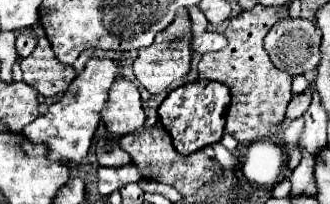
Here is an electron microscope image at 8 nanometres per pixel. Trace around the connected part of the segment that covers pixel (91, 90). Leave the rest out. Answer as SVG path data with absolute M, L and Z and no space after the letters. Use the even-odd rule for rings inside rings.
M91 59L85 69L71 81L65 95L53 103L47 113L39 115L33 123L29 123L23 133L29 137L29 141L45 143L49 147L51 157L63 157L71 163L85 163L91 147L91 139L97 131L97 125L101 121L101 109L107 103L107 93L117 79L121 71L121 65L113 59Z

